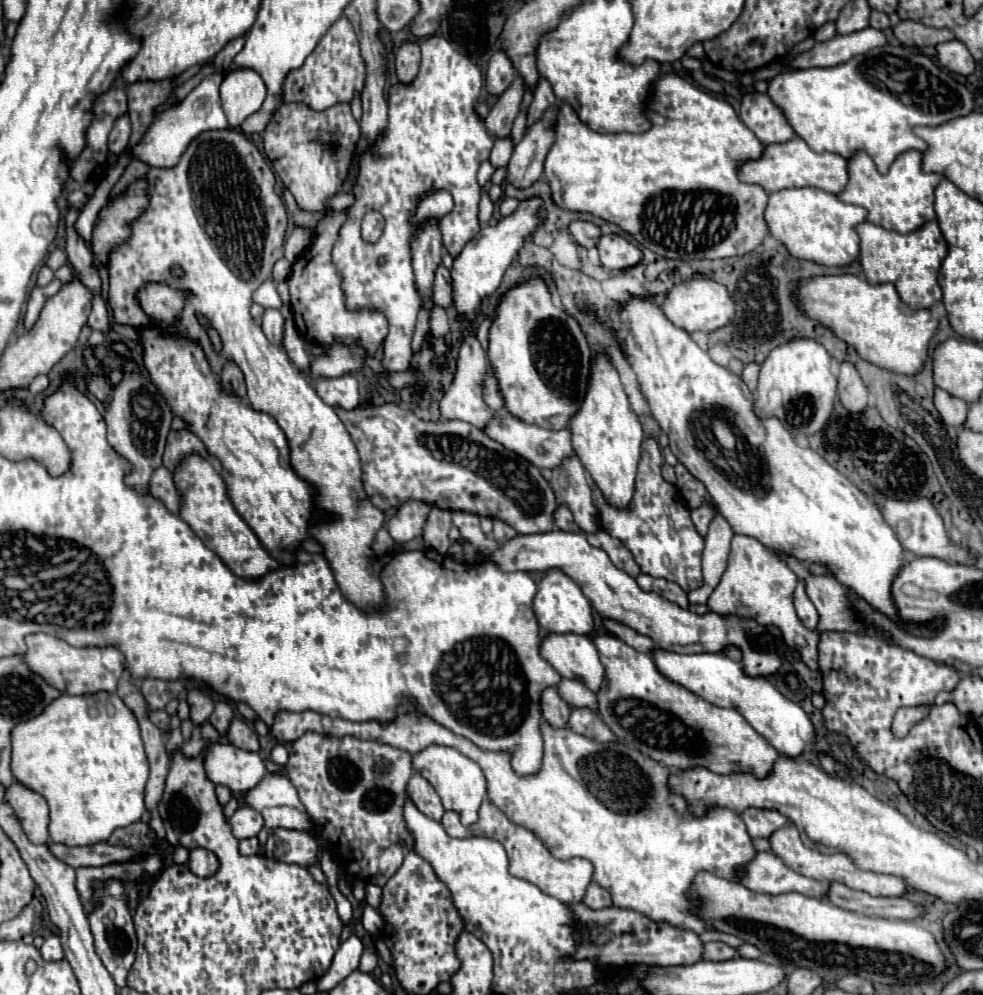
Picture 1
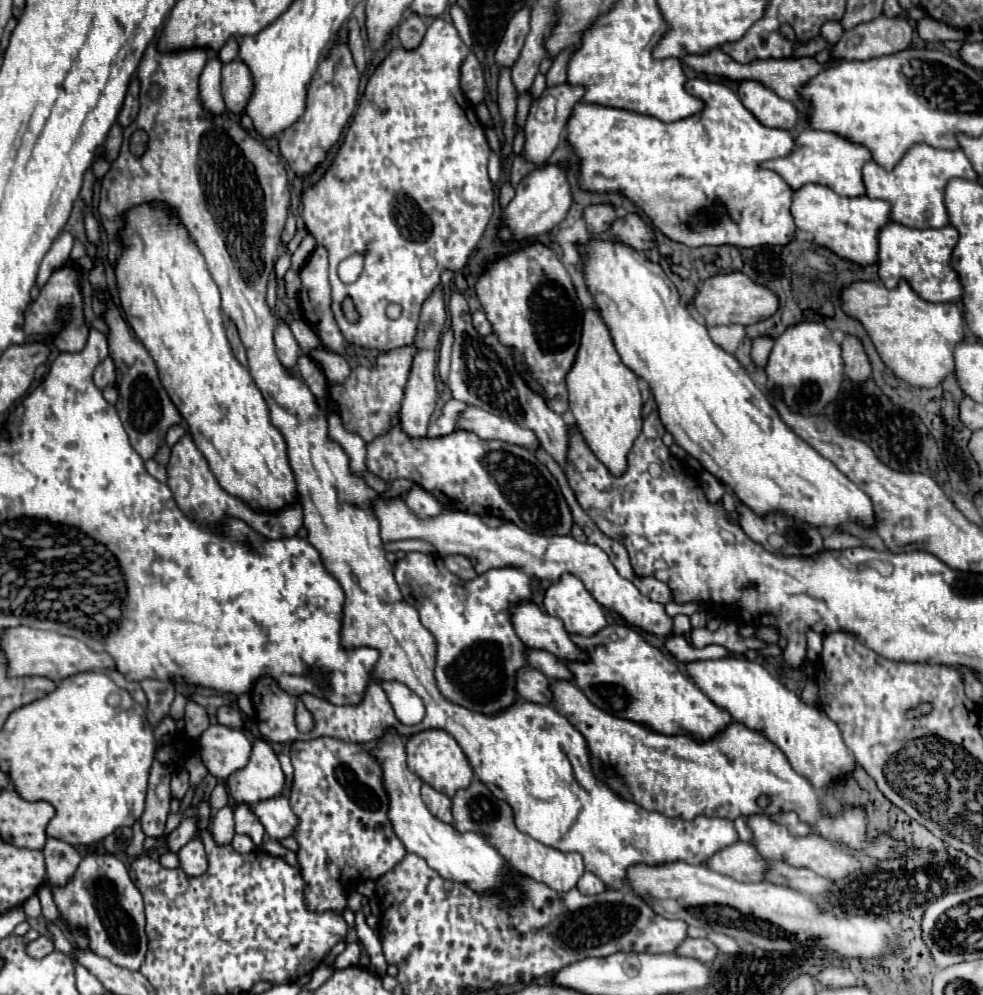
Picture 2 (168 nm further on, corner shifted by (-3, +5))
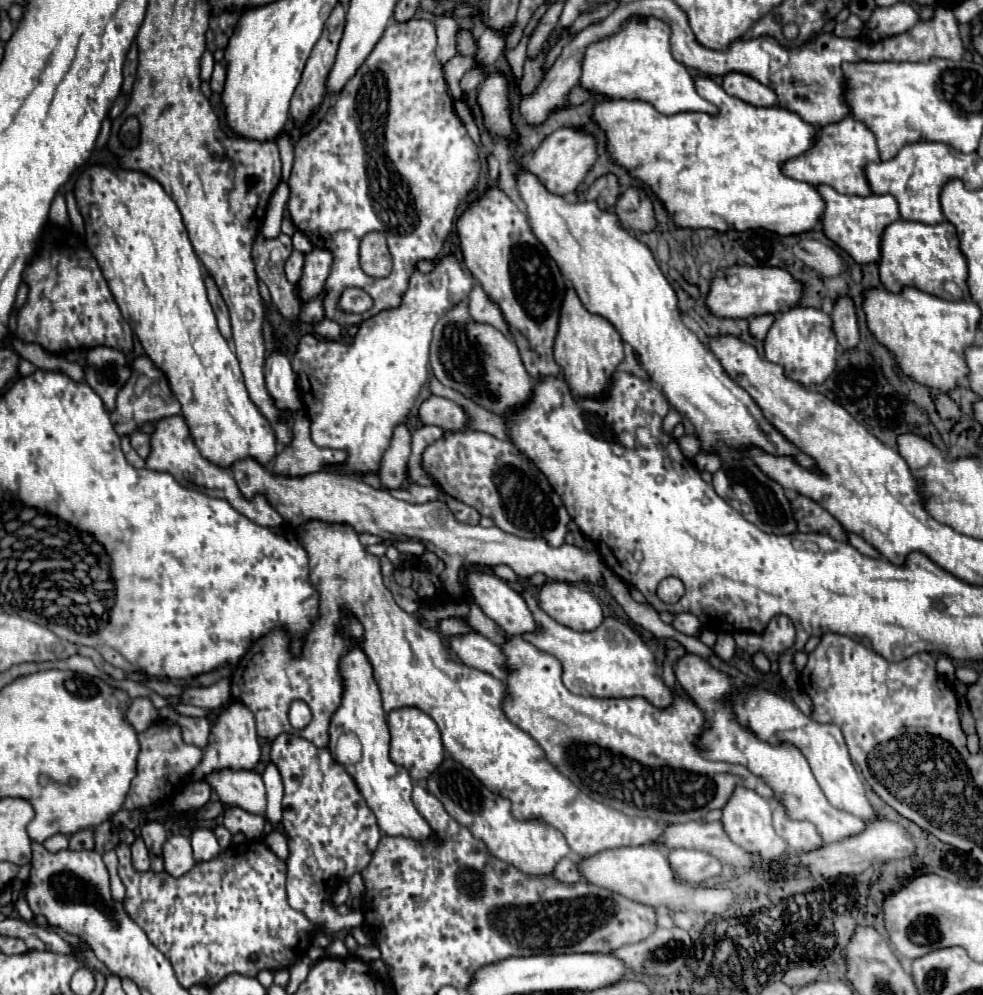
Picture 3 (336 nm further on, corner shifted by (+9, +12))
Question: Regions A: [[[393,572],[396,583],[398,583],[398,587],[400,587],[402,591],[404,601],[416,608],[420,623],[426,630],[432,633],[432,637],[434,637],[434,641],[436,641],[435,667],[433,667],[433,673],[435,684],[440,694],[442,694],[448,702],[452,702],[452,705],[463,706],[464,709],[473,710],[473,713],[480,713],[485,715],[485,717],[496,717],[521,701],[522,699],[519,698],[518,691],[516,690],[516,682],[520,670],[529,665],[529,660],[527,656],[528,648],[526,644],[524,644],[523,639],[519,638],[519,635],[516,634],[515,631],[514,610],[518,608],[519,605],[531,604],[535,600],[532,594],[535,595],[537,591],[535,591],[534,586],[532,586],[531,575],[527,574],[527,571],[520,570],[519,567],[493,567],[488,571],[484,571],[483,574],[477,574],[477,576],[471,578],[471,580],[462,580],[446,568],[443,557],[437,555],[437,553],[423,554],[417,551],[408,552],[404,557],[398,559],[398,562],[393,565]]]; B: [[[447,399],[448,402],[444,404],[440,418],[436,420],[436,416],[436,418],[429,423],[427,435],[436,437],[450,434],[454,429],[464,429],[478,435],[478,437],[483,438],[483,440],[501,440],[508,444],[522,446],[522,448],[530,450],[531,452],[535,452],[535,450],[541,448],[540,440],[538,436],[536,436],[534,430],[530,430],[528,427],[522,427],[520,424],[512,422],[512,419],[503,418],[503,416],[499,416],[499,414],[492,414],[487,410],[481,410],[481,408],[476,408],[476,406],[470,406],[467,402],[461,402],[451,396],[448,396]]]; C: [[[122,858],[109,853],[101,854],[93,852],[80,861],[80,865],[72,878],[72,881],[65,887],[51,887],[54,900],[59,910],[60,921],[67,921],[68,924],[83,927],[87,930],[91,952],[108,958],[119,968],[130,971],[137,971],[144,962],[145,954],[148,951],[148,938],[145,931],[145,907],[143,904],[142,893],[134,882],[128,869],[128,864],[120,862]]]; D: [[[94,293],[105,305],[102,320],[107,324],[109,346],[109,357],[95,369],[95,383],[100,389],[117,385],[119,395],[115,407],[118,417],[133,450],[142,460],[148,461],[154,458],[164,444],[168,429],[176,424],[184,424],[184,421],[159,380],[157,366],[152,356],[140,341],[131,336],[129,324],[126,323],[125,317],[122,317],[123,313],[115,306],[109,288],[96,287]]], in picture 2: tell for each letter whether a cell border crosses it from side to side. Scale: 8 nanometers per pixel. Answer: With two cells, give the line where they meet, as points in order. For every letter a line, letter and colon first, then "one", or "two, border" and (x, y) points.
A: one
B: two, border (468, 404), (459, 416), (455, 425), (456, 428)
C: one
D: two, border (108, 357), (116, 369), (115, 384)

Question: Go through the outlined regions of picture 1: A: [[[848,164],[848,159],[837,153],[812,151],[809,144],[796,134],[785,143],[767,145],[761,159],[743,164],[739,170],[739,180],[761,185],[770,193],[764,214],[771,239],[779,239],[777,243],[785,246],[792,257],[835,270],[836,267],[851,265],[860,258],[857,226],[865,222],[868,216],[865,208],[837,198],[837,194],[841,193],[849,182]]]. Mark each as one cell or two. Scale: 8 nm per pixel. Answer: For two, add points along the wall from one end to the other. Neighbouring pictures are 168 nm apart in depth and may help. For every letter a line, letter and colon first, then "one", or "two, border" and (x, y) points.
A: two, border (770, 194), (782, 188), (815, 186), (822, 190), (833, 192), (836, 195)

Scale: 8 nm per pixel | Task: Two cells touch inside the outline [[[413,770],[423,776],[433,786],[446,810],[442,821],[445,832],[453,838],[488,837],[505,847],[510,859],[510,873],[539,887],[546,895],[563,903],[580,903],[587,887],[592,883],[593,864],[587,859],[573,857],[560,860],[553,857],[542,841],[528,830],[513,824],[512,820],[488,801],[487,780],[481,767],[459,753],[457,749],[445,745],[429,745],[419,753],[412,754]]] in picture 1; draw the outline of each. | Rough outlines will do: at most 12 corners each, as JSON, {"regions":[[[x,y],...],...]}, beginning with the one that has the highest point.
{"regions":[[[453,747],[412,754],[433,786],[464,826],[477,822],[487,780]],[[485,798],[476,823],[457,811],[440,823],[453,838],[495,839],[510,873],[563,903],[582,902],[593,864],[553,857],[528,828]]]}

